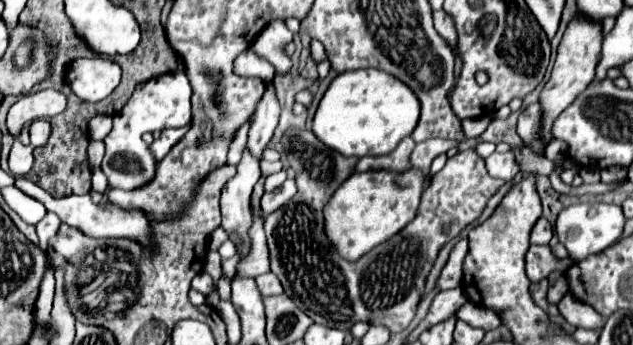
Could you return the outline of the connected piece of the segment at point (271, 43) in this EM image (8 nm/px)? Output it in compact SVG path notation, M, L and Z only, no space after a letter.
M272 21L258 33L250 48L256 55L260 55L268 63L272 63L276 73L286 75L292 69L292 59L284 51L290 41L292 41L292 33L288 31L286 23L284 21Z

